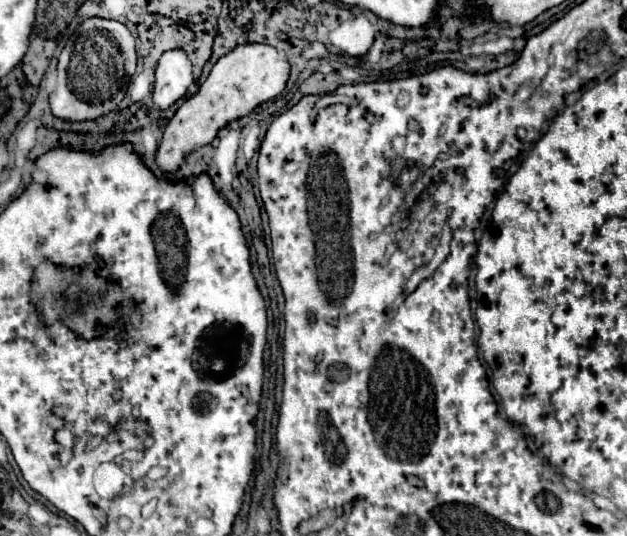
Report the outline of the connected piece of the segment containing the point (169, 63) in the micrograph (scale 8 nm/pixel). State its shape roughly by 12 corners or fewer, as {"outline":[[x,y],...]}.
{"outline":[[182,48],[168,50],[156,66],[154,104],[168,108],[194,82]]}

